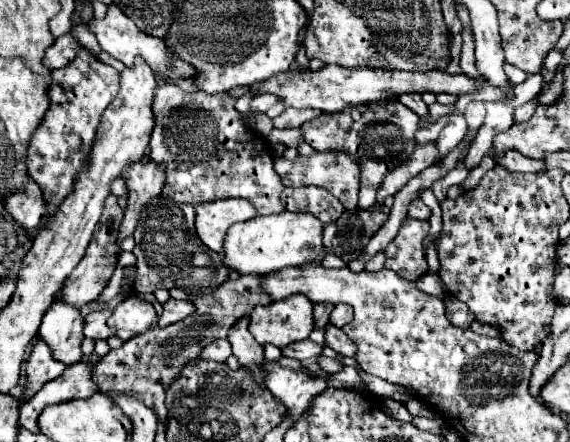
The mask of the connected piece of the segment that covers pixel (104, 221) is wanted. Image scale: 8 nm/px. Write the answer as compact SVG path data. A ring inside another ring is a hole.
M108 195L106 203L104 203L104 215L100 219L100 223L96 225L96 231L92 235L92 243L88 245L88 251L84 255L84 259L78 263L78 267L72 271L72 275L68 275L68 279L64 281L64 289L60 291L60 295L64 295L64 299L68 299L68 303L72 303L72 307L84 307L86 303L96 301L102 291L108 287L108 281L116 269L118 257L116 255L116 235L122 223L124 211L118 205L118 199L114 195Z

